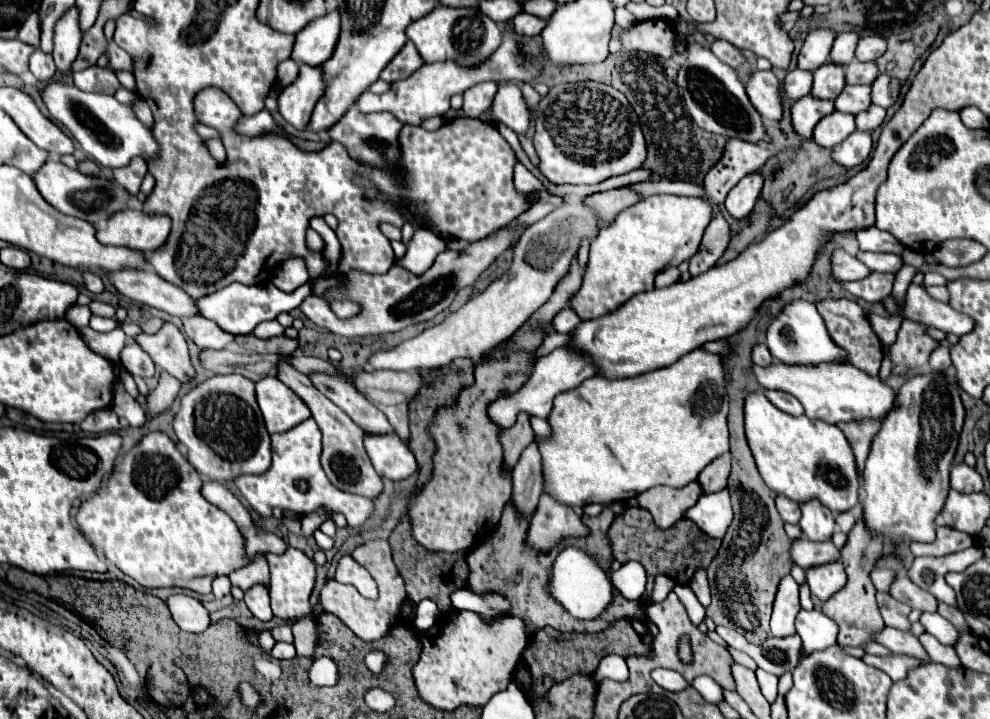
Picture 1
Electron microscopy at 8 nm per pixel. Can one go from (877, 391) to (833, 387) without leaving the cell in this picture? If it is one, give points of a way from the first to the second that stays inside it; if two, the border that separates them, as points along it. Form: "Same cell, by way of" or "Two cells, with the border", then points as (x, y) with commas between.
Same cell, by way of (836, 392)

